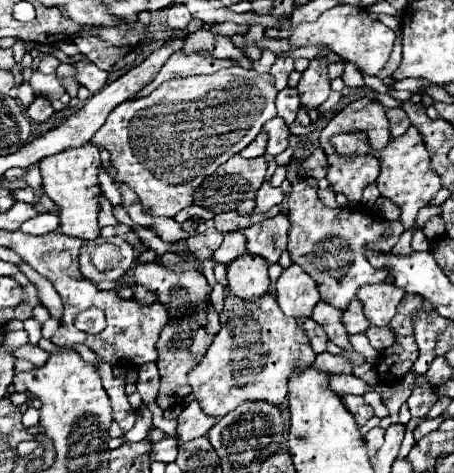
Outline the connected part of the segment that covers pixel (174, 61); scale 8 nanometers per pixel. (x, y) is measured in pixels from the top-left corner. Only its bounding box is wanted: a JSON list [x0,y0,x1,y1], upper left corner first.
[132,51,236,99]

